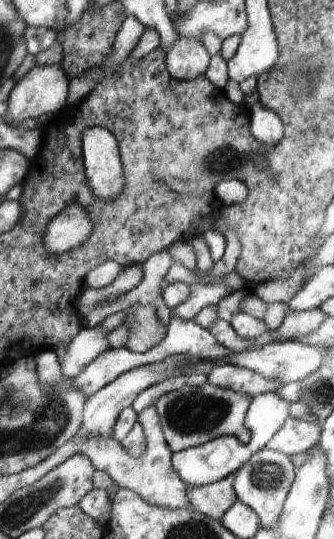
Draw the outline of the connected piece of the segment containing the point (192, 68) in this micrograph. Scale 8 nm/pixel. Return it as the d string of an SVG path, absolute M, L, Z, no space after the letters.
M178 36L167 48L165 62L171 77L177 80L195 80L205 74L210 54L197 39Z

